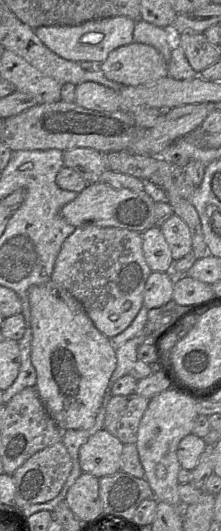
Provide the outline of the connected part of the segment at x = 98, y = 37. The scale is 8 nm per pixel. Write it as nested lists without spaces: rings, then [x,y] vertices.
[[[115,16],[90,20],[79,25],[40,26],[35,29],[35,33],[44,45],[66,60],[103,63],[113,50],[133,43],[135,23],[129,17]]]

